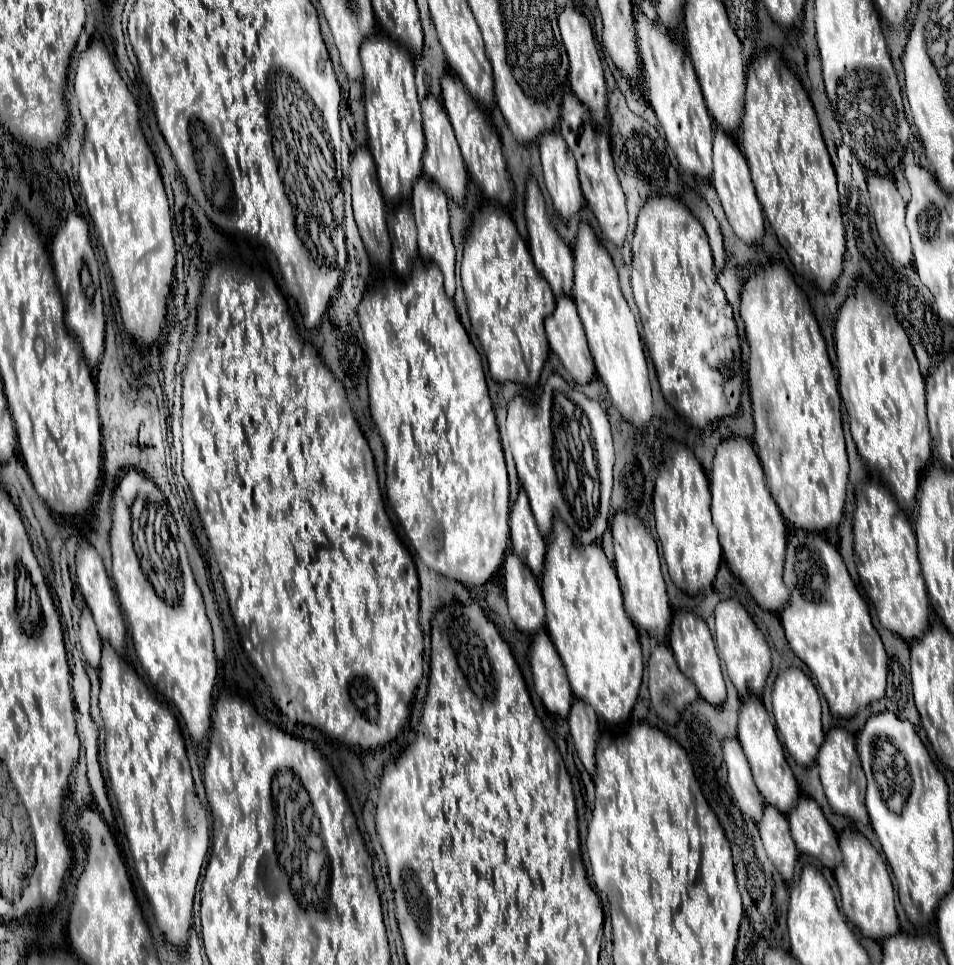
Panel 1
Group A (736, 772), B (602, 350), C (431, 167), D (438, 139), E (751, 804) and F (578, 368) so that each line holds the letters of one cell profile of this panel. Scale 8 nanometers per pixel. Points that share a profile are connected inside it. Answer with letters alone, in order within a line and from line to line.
A E
B
C D
F

